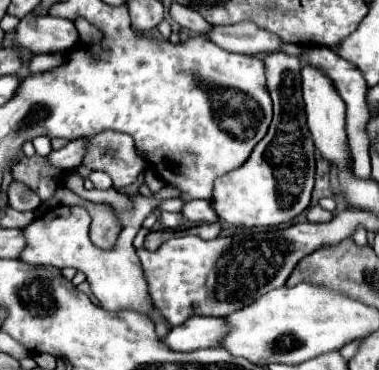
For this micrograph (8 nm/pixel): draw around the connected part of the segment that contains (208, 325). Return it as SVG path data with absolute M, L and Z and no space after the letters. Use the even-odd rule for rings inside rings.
M193 316L181 326L171 328L171 332L167 334L167 338L163 338L163 342L171 350L193 352L201 348L219 346L225 332L229 332L229 324L225 324L225 318Z

